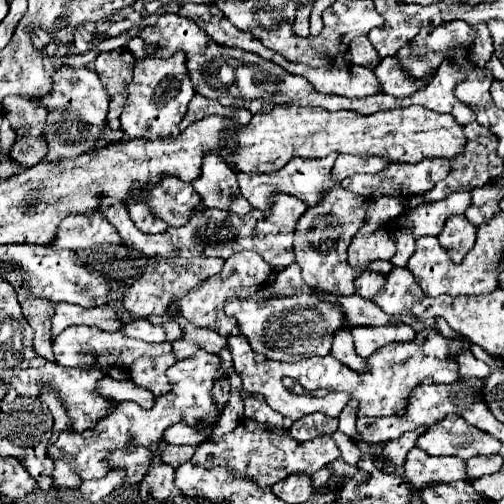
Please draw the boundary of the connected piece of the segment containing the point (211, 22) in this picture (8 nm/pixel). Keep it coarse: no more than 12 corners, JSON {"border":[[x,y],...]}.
{"border":[[183,5],[219,45],[281,57],[249,31],[237,29],[217,5]]}

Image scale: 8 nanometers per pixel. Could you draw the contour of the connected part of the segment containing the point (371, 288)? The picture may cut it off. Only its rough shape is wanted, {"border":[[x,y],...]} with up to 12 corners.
{"border":[[363,271],[355,279],[355,293],[363,299],[383,291],[383,273]]}

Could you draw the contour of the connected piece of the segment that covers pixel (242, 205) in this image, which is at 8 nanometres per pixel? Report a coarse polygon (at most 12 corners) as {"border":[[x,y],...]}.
{"border":[[213,151],[193,187],[205,207],[243,215],[235,171]]}

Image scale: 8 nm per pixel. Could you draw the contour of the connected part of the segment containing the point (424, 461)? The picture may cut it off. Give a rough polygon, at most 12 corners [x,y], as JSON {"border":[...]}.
{"border":[[407,453],[405,477],[415,489],[465,479],[459,457]]}

